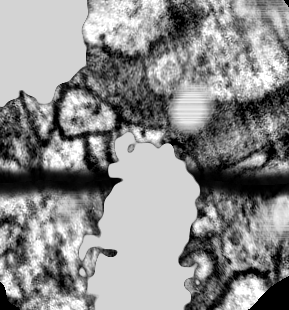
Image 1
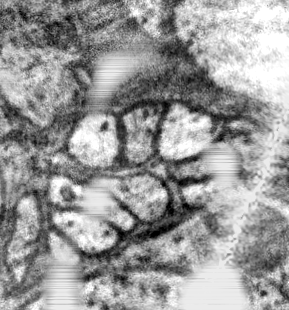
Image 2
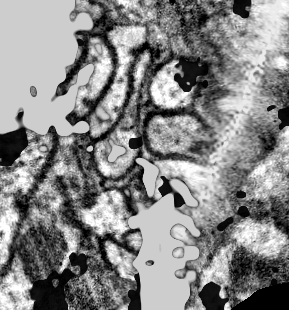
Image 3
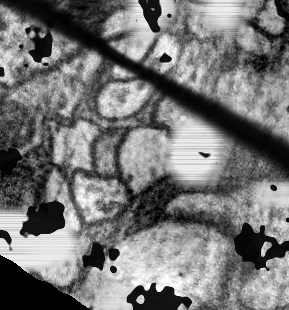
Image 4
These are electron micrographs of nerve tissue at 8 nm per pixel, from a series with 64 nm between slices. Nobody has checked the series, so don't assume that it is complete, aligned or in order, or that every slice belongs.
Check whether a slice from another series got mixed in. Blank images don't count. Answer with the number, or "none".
none

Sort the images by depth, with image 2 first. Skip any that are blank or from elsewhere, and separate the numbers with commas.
2, 4, 1, 3

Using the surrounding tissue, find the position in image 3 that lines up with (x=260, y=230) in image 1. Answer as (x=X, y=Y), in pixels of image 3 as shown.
(x=174, y=5)

